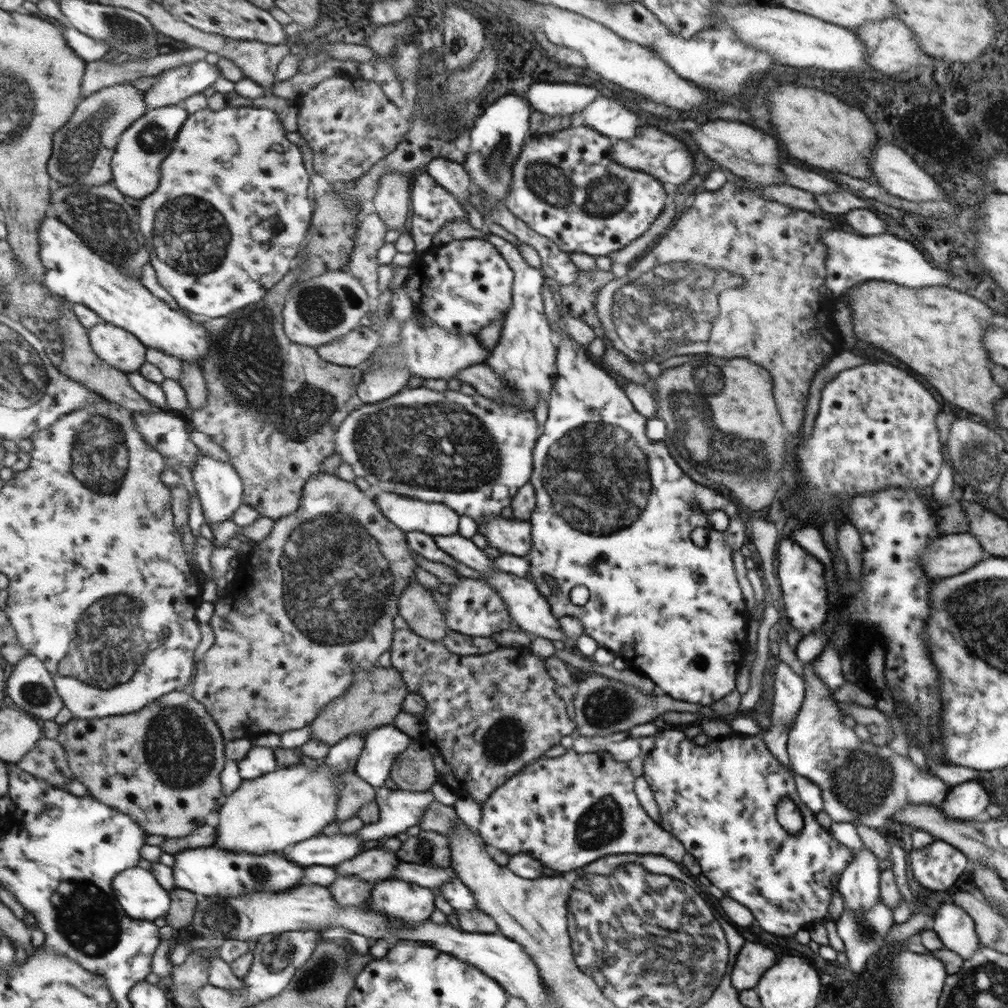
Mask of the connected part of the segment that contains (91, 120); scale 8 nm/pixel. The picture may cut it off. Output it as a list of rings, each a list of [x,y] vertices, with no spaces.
[[[126,81],[124,84],[111,86],[83,98],[76,109],[75,116],[71,122],[60,130],[55,137],[55,154],[50,162],[51,175],[58,179],[63,186],[73,186],[76,182],[88,186],[104,186],[115,180],[113,160],[124,134],[134,126],[149,110],[146,100],[147,92],[137,89],[134,82]]]

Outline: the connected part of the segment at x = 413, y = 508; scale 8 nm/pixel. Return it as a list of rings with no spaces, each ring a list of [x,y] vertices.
[[[390,492],[373,493],[380,510],[404,533],[422,532],[430,537],[450,537],[459,530],[460,514],[447,505],[426,503]]]

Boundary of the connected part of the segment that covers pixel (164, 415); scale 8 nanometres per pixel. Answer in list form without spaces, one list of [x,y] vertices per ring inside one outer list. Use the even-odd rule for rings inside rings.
[[[164,410],[155,413],[133,411],[139,431],[152,446],[162,452],[166,458],[180,458],[192,471],[201,454],[200,446],[192,440],[189,420],[179,413]]]

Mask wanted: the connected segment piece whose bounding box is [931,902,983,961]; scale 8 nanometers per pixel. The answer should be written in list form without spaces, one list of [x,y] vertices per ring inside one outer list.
[[[945,902],[934,912],[931,929],[943,940],[943,948],[955,952],[964,961],[983,947],[973,918],[956,903]]]

